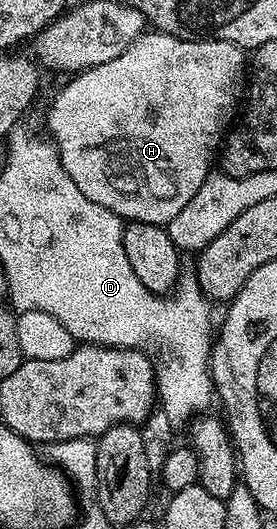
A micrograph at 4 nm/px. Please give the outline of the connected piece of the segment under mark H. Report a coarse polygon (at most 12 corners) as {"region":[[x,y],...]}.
{"region":[[146,32],[46,114],[76,188],[168,224],[248,58]]}

